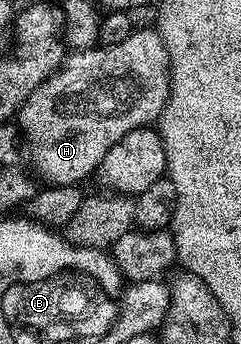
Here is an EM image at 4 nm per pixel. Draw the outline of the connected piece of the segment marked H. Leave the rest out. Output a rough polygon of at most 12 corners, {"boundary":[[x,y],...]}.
{"boundary":[[158,31],[75,50],[17,113],[78,185],[171,94]]}

